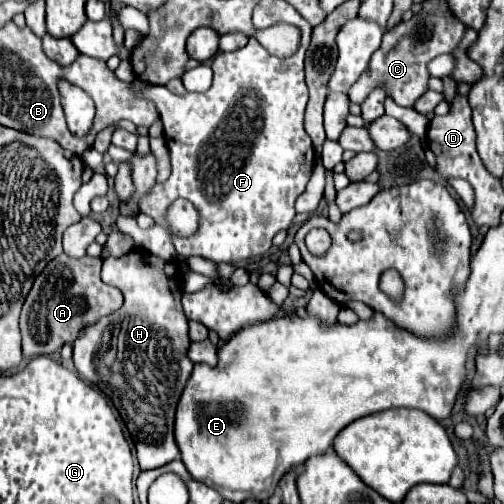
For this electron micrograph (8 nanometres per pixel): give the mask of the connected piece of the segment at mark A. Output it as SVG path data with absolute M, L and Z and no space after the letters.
M67 255L55 257L37 277L23 303L21 311L21 337L23 337L23 355L27 359L39 355L51 355L59 351L65 343L73 343L75 335L83 325L113 313L123 305L123 295L119 289L105 285L99 277L101 259L99 257L81 257L71 259Z

